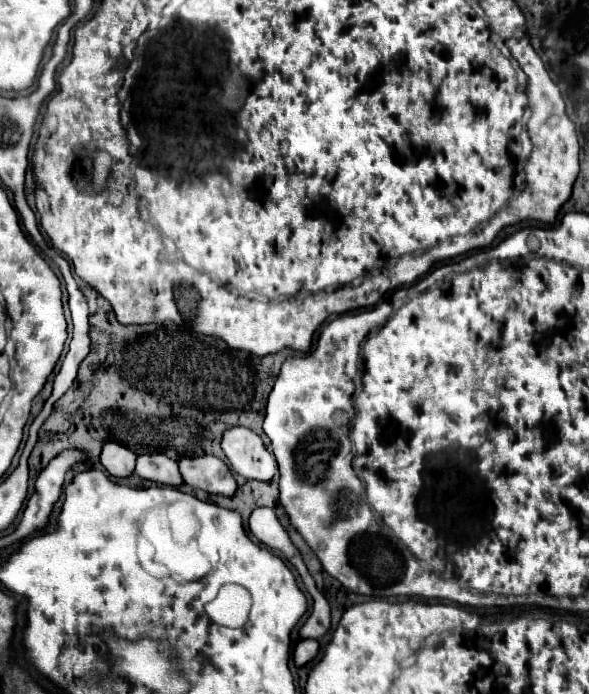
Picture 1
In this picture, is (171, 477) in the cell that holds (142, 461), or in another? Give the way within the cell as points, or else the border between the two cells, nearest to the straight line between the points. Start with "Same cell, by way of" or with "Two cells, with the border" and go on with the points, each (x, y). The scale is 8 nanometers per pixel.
Same cell, by way of (163, 476)

